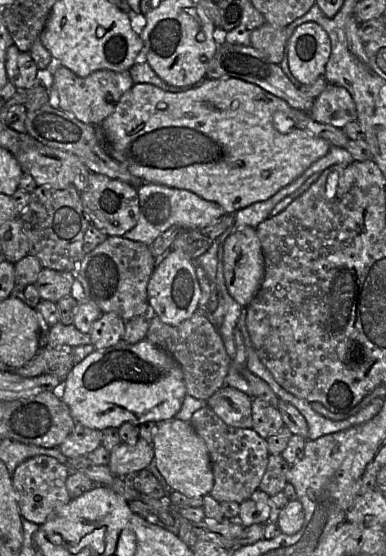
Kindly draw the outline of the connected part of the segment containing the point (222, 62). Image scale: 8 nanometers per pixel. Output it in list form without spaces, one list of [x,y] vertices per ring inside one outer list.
[[[219,39],[217,51],[206,71],[206,79],[218,78],[236,78],[254,84],[266,92],[284,100],[290,107],[306,114],[309,114],[314,104],[314,99],[306,98],[301,95],[287,78],[280,65],[271,63],[250,45],[228,44],[221,42]]]

